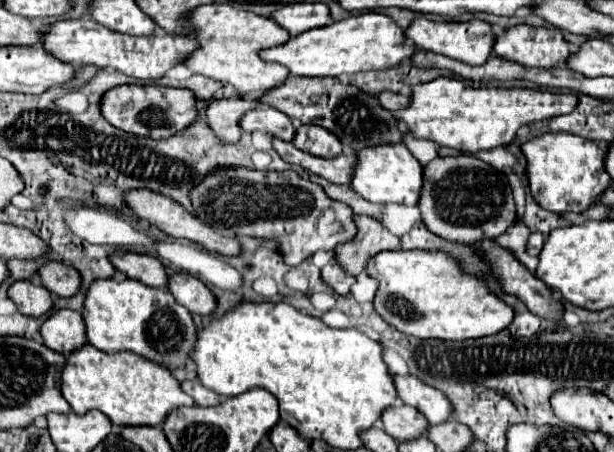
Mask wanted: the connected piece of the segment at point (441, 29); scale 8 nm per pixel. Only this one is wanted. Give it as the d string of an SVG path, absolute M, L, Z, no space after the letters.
M419 17L411 23L411 27L405 31L405 35L407 35L407 39L411 39L417 47L421 47L425 51L463 61L467 65L483 65L487 61L487 57L491 57L493 45L495 45L495 33L493 33L491 25L481 19L471 19L465 23L459 23L459 21L429 21L425 17Z

